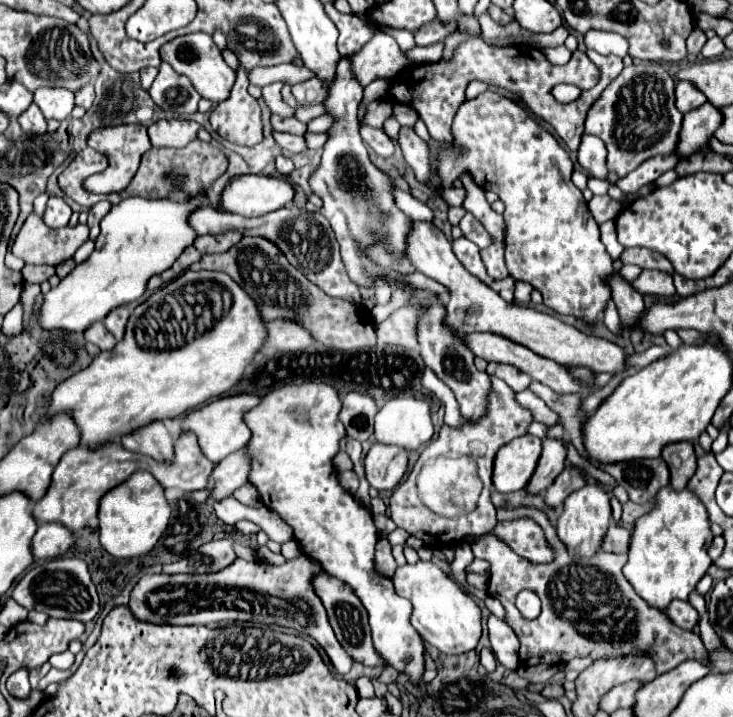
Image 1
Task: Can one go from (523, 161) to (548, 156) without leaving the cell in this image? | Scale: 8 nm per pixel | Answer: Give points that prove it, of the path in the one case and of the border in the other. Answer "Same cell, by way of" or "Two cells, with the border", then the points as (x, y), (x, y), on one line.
Same cell, by way of (537, 146)

